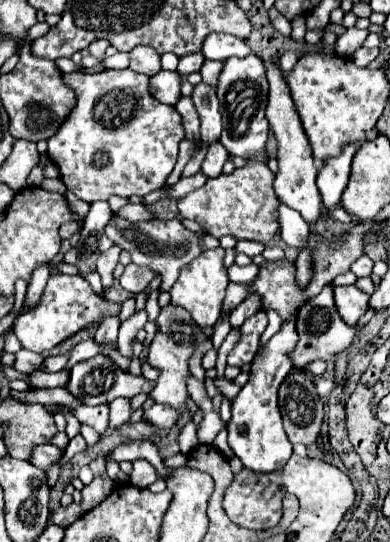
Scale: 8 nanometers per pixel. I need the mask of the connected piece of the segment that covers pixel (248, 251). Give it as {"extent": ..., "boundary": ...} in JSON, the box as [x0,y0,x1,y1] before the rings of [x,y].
{"extent":[236,242,264,258],"boundary":[[[238,242],[236,244],[236,254],[246,254],[246,256],[250,256],[250,258],[254,258],[254,256],[258,256],[258,254],[262,254],[262,250],[264,250],[264,246],[262,244],[256,244],[256,242]]]}

